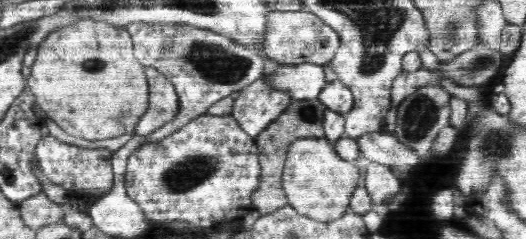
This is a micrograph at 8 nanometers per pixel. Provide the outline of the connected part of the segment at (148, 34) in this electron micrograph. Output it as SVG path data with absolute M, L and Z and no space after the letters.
M130 24L124 27L131 35L136 59L145 67L155 68L168 77L175 86L180 99L178 115L157 129L144 135L142 144L149 144L164 136L172 135L184 127L189 120L207 113L209 107L220 99L238 93L265 75L268 60L260 57L255 50L239 45L228 36L216 31L186 25L141 25Z

